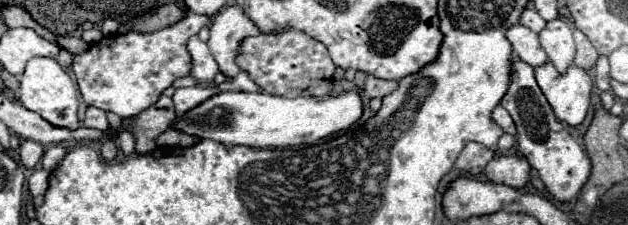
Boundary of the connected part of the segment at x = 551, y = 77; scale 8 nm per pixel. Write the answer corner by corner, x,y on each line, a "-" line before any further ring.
547,62
535,68
535,80
551,104
557,120
569,126
579,126
585,120
591,96
591,76
585,70
569,66
563,76
551,62

